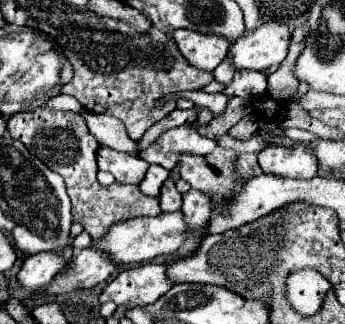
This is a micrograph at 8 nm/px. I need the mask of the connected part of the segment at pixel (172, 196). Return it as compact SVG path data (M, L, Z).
M167 179L163 183L159 201L161 201L161 209L163 211L179 211L181 209L181 193L175 189L175 181L173 179Z

